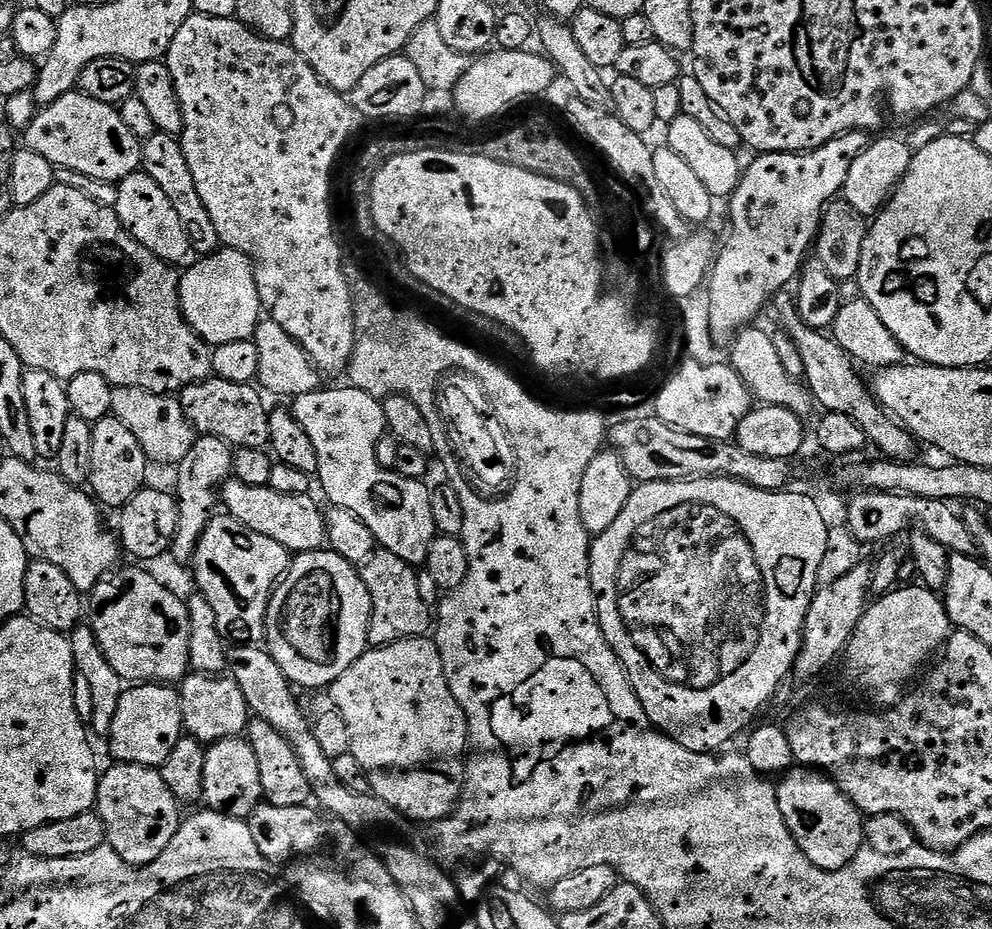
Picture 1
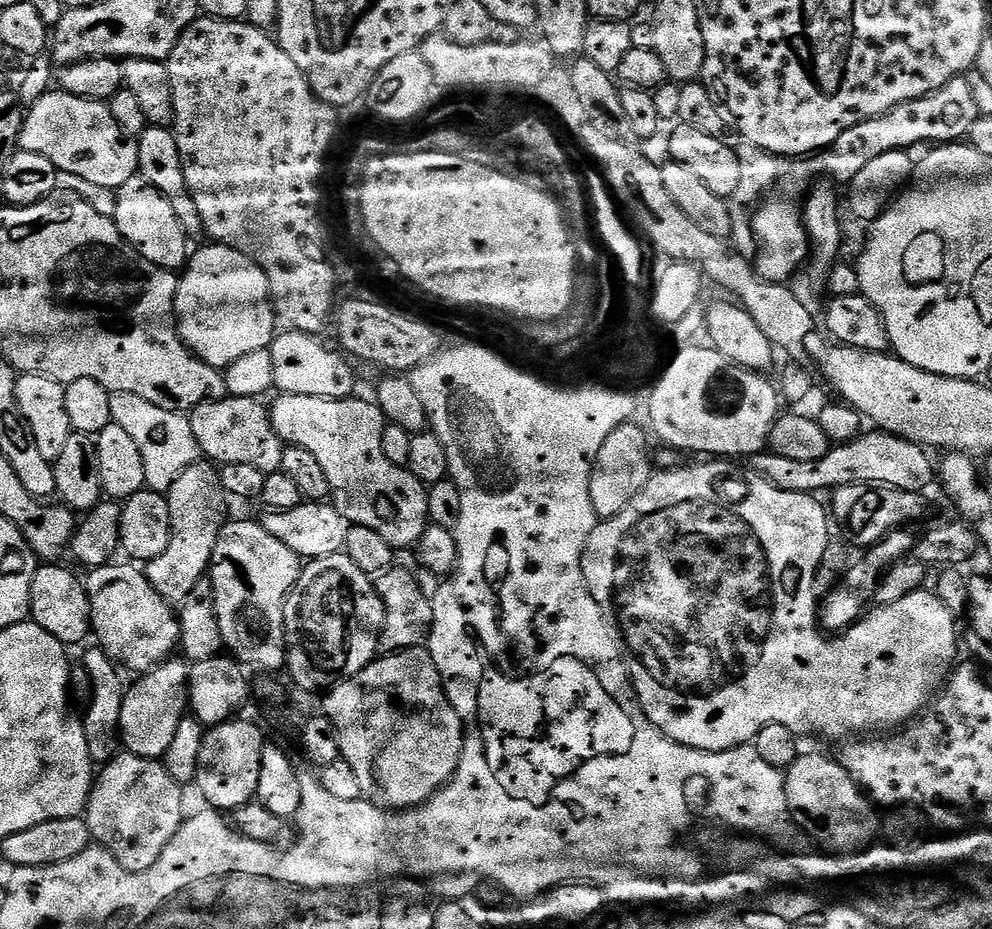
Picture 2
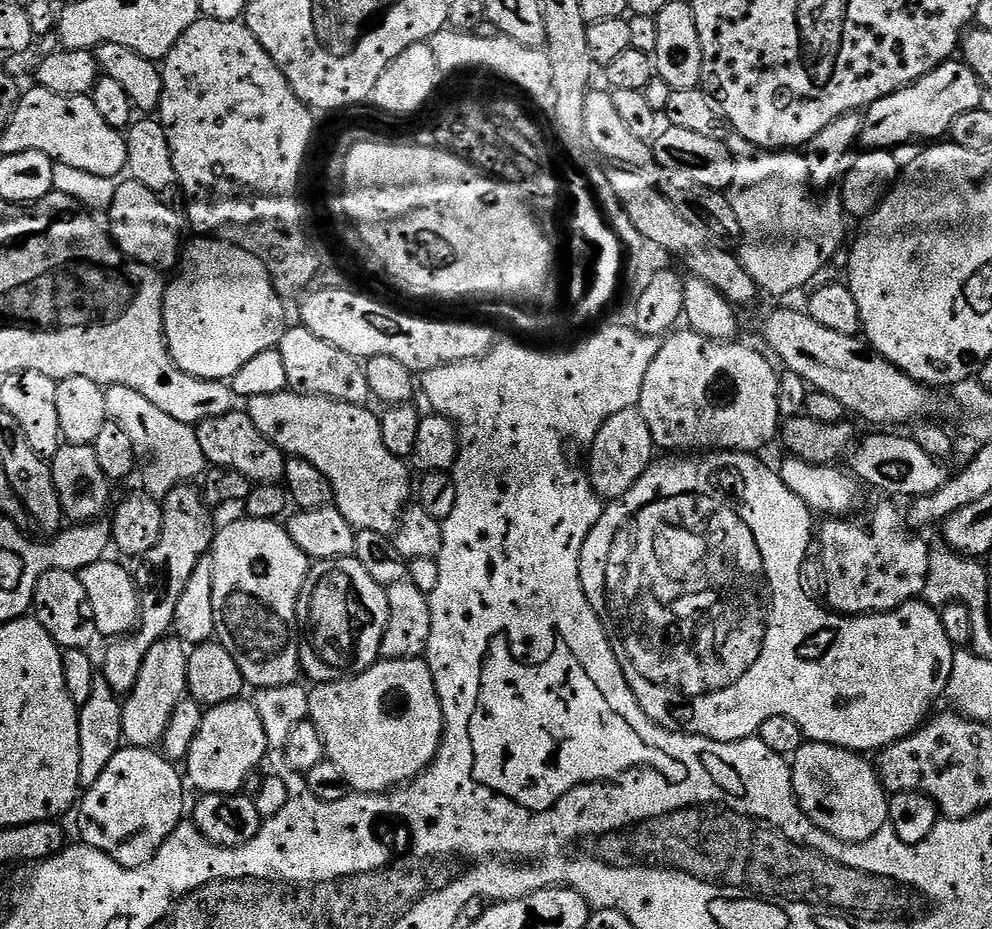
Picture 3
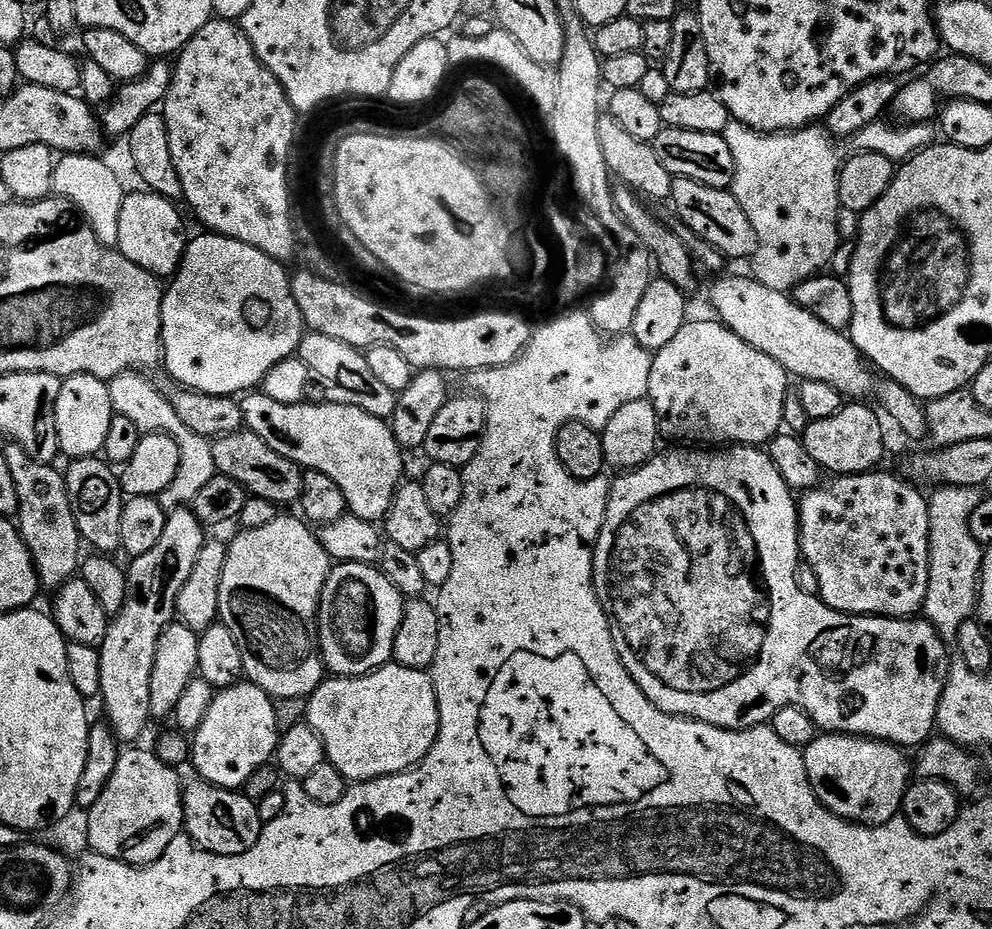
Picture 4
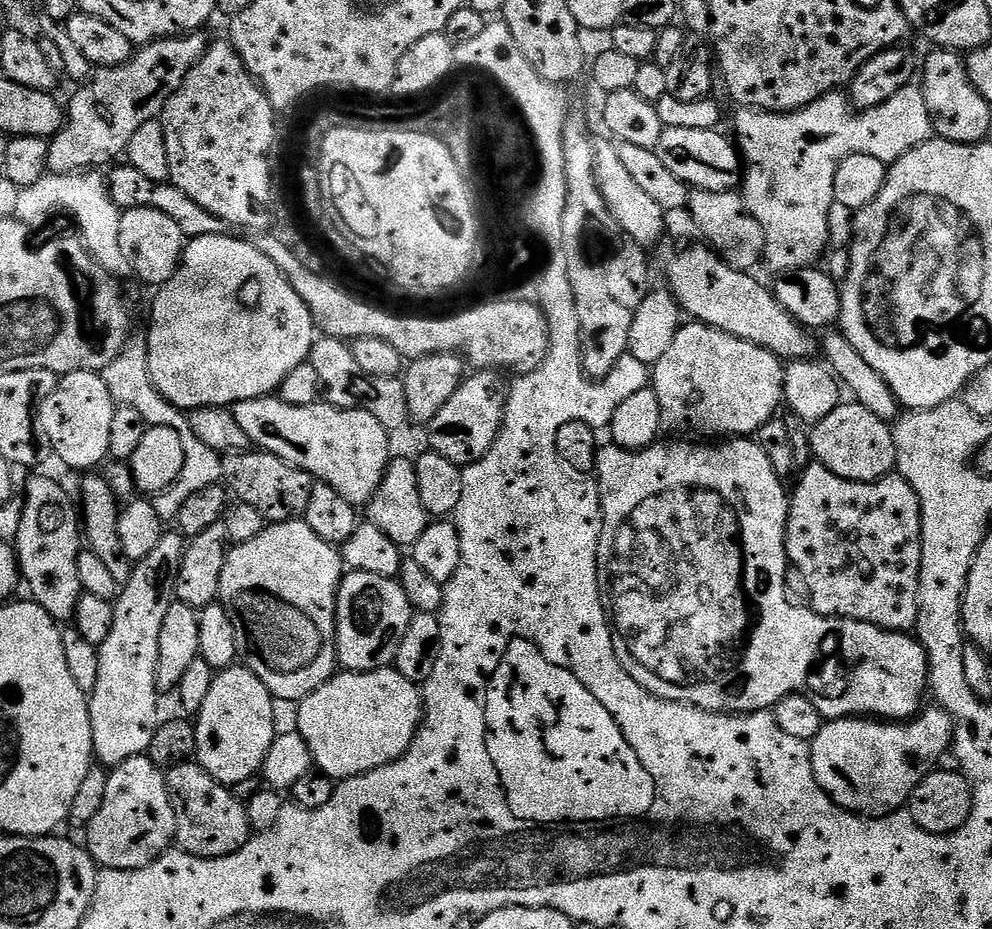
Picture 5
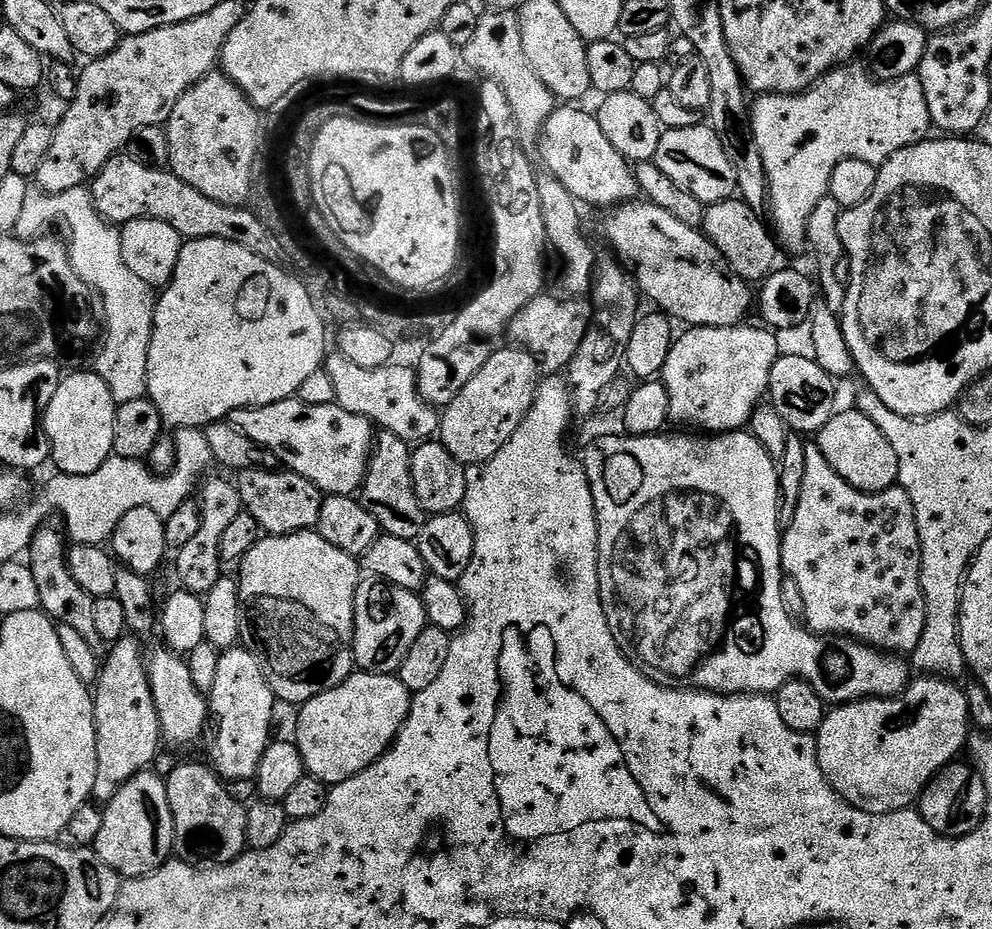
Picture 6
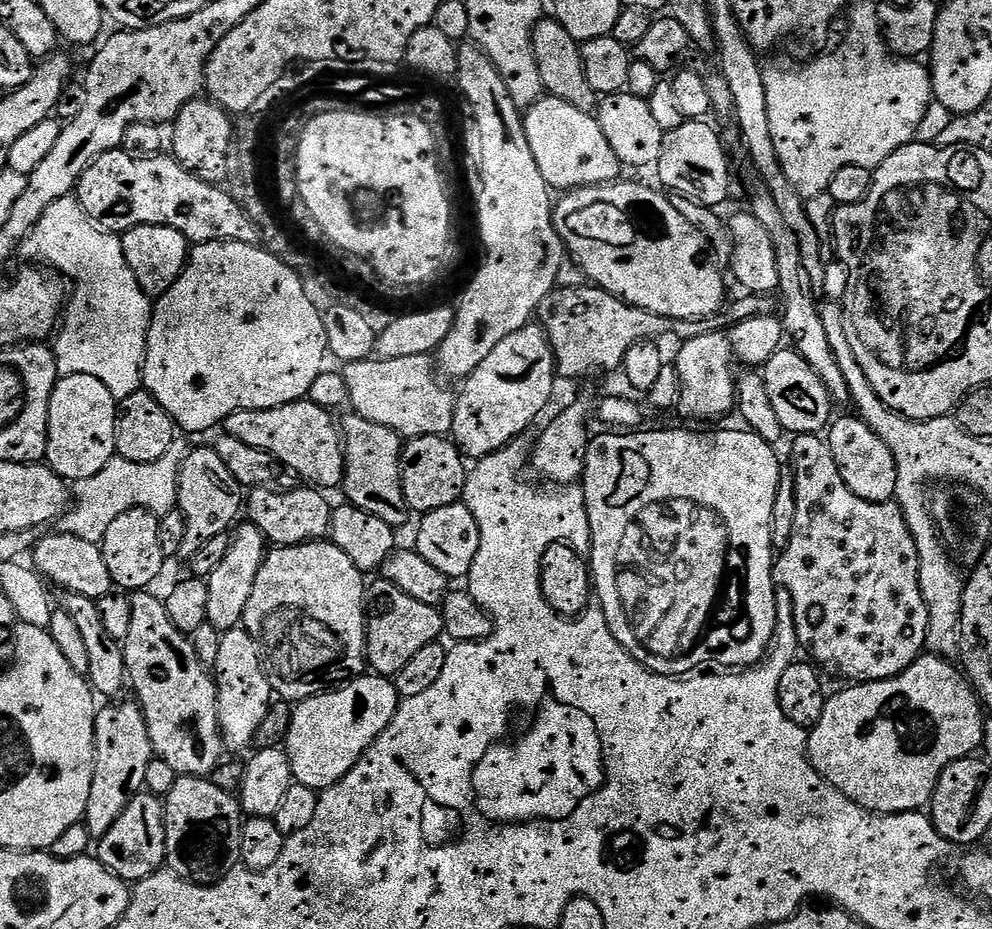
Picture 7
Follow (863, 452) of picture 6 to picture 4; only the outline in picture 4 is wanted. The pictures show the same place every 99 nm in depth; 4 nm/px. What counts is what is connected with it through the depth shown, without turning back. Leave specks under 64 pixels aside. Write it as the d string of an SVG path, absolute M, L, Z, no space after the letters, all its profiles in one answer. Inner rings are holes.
M848 402L838 414L811 421L802 433L806 454L810 454L825 473L832 472L828 474L857 476L859 472L873 471L884 456L884 428L876 417L877 409L873 408L867 408L864 402Z

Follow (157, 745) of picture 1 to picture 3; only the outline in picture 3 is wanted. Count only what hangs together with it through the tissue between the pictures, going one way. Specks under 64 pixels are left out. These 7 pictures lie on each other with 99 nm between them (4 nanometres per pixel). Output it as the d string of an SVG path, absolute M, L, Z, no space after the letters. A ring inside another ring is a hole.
M165 638L150 646L142 662L138 682L123 701L124 739L131 747L155 749L163 741L166 726L170 726L170 718L188 690L189 651L189 645L175 638Z

